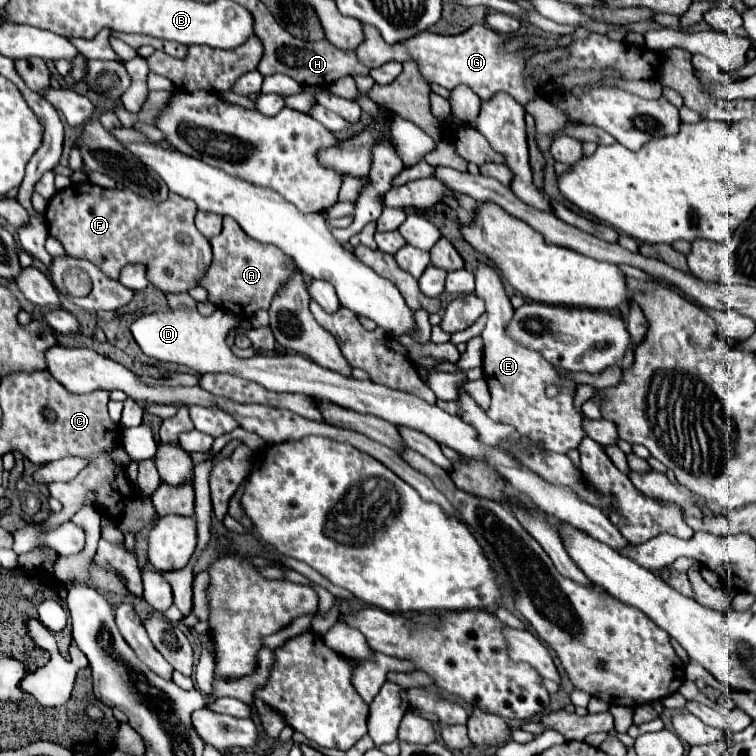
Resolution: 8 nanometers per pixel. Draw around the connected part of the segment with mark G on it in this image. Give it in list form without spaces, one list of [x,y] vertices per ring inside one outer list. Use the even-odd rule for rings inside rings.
[[[364,25],[364,41],[356,49],[356,57],[368,67],[380,67],[388,61],[416,61],[424,79],[434,81],[446,89],[454,89],[456,85],[464,83],[474,89],[482,99],[490,99],[494,93],[504,91],[510,93],[518,103],[526,105],[530,101],[530,91],[524,87],[524,67],[526,59],[520,51],[516,53],[500,53],[498,47],[504,43],[506,37],[498,35],[496,31],[484,25],[472,25],[460,35],[438,35],[432,31],[422,31],[408,41],[388,45],[380,31]]]

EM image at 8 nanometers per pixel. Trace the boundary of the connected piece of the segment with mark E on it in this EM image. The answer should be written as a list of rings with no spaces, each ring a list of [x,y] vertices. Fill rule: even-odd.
[[[478,263],[476,293],[486,301],[486,315],[488,315],[486,329],[482,331],[482,339],[484,339],[482,371],[492,395],[492,405],[488,409],[488,415],[494,421],[514,425],[516,427],[516,433],[512,435],[514,439],[526,435],[534,441],[542,441],[546,449],[558,451],[558,453],[576,449],[584,437],[584,431],[580,427],[582,415],[574,411],[574,405],[572,405],[576,383],[566,377],[560,377],[556,369],[550,363],[546,363],[546,359],[542,359],[542,355],[538,355],[536,351],[520,347],[512,339],[508,339],[504,325],[512,319],[514,307],[504,291],[502,277],[494,265]],[[550,383],[562,383],[562,393],[554,399],[548,399],[544,393],[544,387]]]

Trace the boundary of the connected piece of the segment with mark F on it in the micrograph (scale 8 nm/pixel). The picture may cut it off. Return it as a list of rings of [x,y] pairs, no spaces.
[[[72,183],[70,187],[58,191],[46,209],[46,223],[58,239],[62,239],[62,245],[66,247],[66,253],[76,259],[86,259],[98,269],[110,277],[118,279],[118,271],[128,263],[140,263],[146,269],[146,277],[150,285],[160,289],[162,293],[188,293],[190,289],[198,287],[200,279],[206,275],[210,263],[212,263],[212,247],[210,241],[196,229],[194,215],[198,207],[192,199],[186,199],[176,193],[168,193],[166,201],[152,201],[146,199],[132,189],[102,189],[92,183]]]

